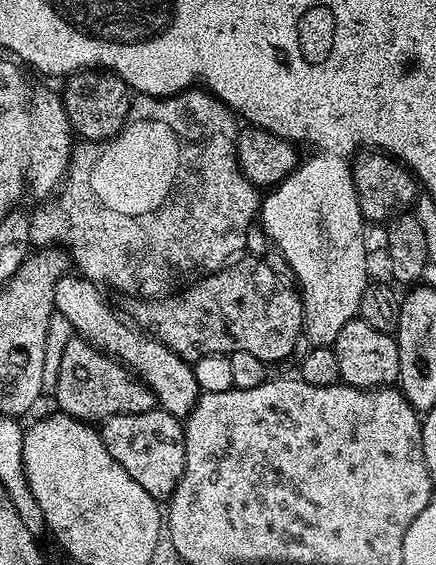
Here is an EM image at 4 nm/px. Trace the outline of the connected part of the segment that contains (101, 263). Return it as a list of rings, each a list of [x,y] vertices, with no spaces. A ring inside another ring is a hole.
[[[201,87],[177,92],[175,96],[143,96],[139,95],[131,103],[130,116],[126,124],[111,140],[83,141],[77,143],[71,152],[70,166],[65,180],[56,197],[45,201],[44,206],[29,213],[29,238],[34,246],[61,246],[70,253],[70,259],[77,271],[85,280],[93,284],[115,288],[118,292],[127,292],[130,298],[165,298],[175,290],[189,285],[191,282],[210,276],[227,268],[243,255],[246,248],[246,235],[250,232],[250,223],[255,223],[260,212],[260,192],[242,173],[238,165],[239,121],[235,113],[222,100],[217,100],[210,92]]]

